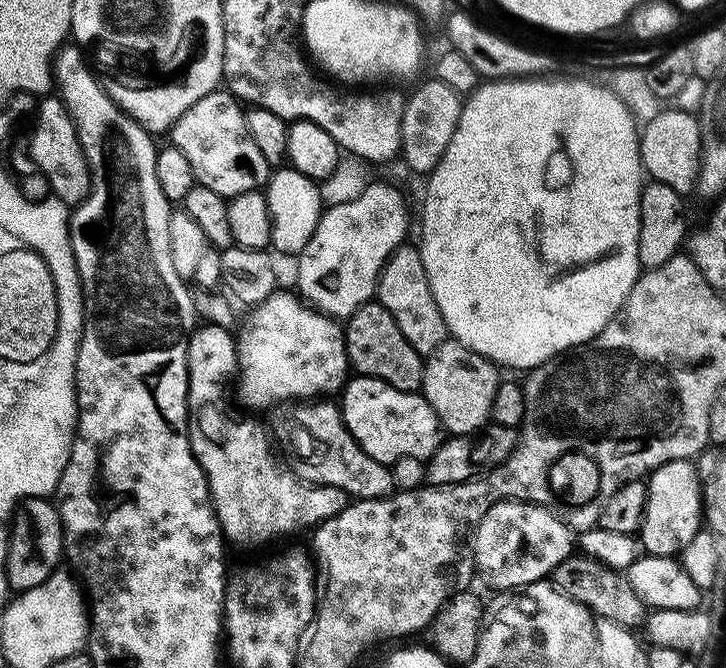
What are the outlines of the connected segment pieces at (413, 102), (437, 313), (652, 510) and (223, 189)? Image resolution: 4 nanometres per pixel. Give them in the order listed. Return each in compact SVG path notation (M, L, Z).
M434 78L422 83L405 99L402 116L401 159L414 172L429 175L449 145L461 116L463 103L459 93Z
M405 242L392 252L380 272L375 299L390 310L394 322L398 322L398 330L402 330L406 342L410 342L420 356L426 358L449 339L446 318L442 318L442 310L438 310L438 302L434 302L434 290L430 290L430 278L426 278L426 266L422 266L422 254L415 243Z
M675 460L658 466L647 477L648 501L638 533L639 543L649 556L675 557L702 531L704 502L700 495L700 475L692 460Z
M217 90L206 94L206 98L198 98L170 129L173 146L184 155L192 171L191 179L225 198L263 189L270 175L270 165L254 146L250 130L246 130L244 114L241 101L231 92Z

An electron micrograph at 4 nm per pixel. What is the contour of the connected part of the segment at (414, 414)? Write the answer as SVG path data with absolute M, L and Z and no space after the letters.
M353 375L342 389L346 429L378 462L392 466L395 460L427 462L440 449L442 425L428 399L420 392L403 392L373 376Z

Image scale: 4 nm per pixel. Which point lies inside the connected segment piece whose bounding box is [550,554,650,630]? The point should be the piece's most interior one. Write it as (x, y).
(606, 591)

